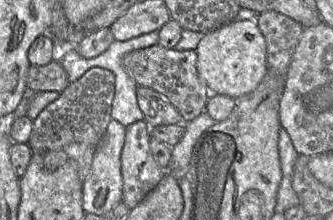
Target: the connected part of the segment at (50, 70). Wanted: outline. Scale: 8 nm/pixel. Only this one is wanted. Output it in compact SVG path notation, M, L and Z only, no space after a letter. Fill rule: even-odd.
M52 60L44 66L30 66L27 88L34 92L64 91L70 84L60 62Z

